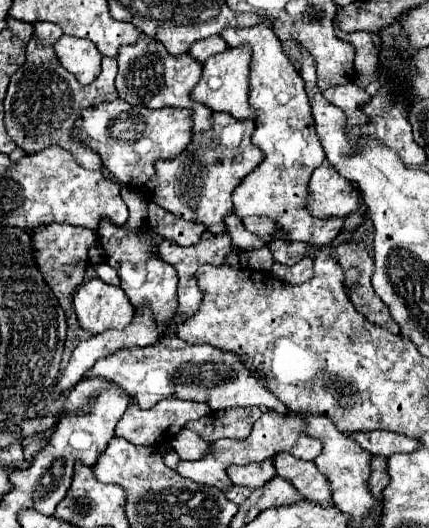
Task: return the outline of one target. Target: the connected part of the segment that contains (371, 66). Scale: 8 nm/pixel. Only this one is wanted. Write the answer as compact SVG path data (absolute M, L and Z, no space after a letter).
M335 27L335 35L343 41L351 43L355 47L355 83L365 89L375 79L375 67L379 67L379 51L375 51L375 43L369 33L357 31L357 33L343 33L339 27Z

